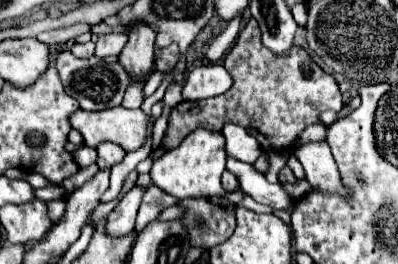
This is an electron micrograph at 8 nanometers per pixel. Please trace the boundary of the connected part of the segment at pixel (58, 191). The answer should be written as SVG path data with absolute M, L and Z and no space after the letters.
M47 186L47 188L35 190L35 196L43 202L49 202L49 200L65 200L69 196L69 192L63 186Z

